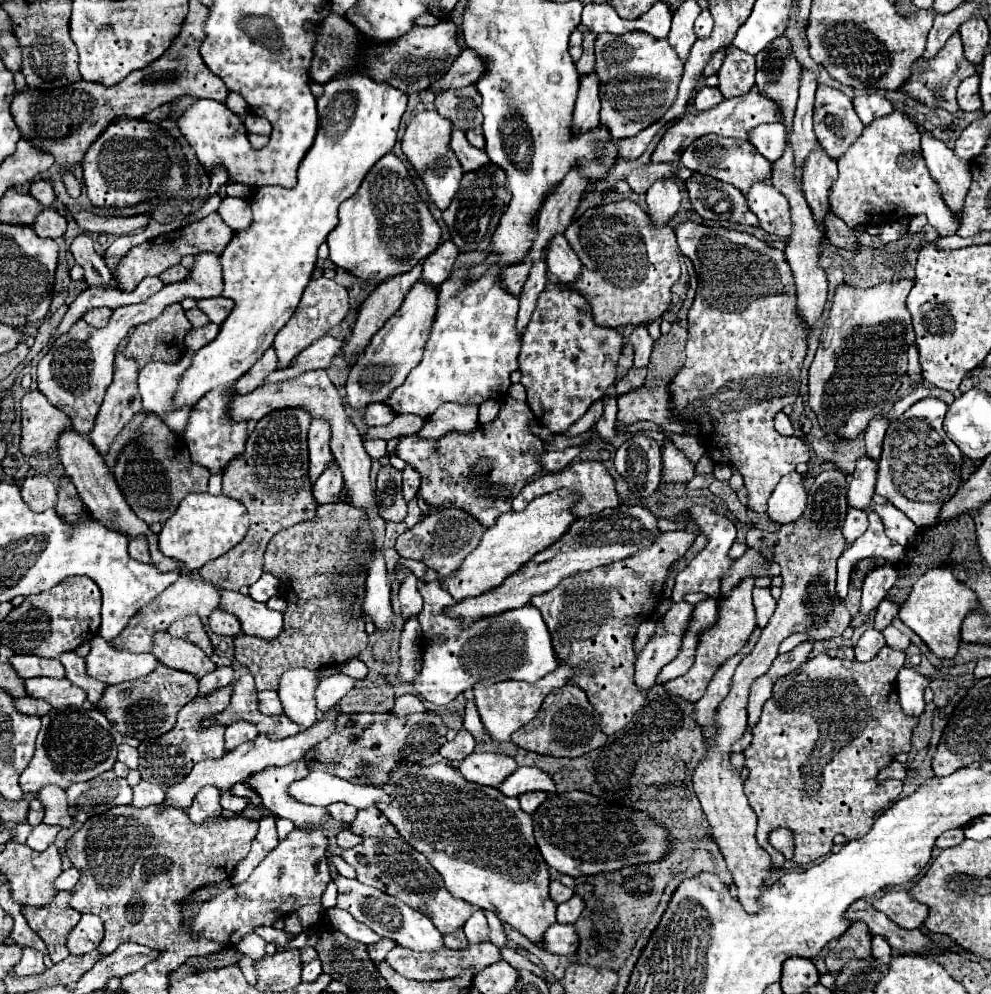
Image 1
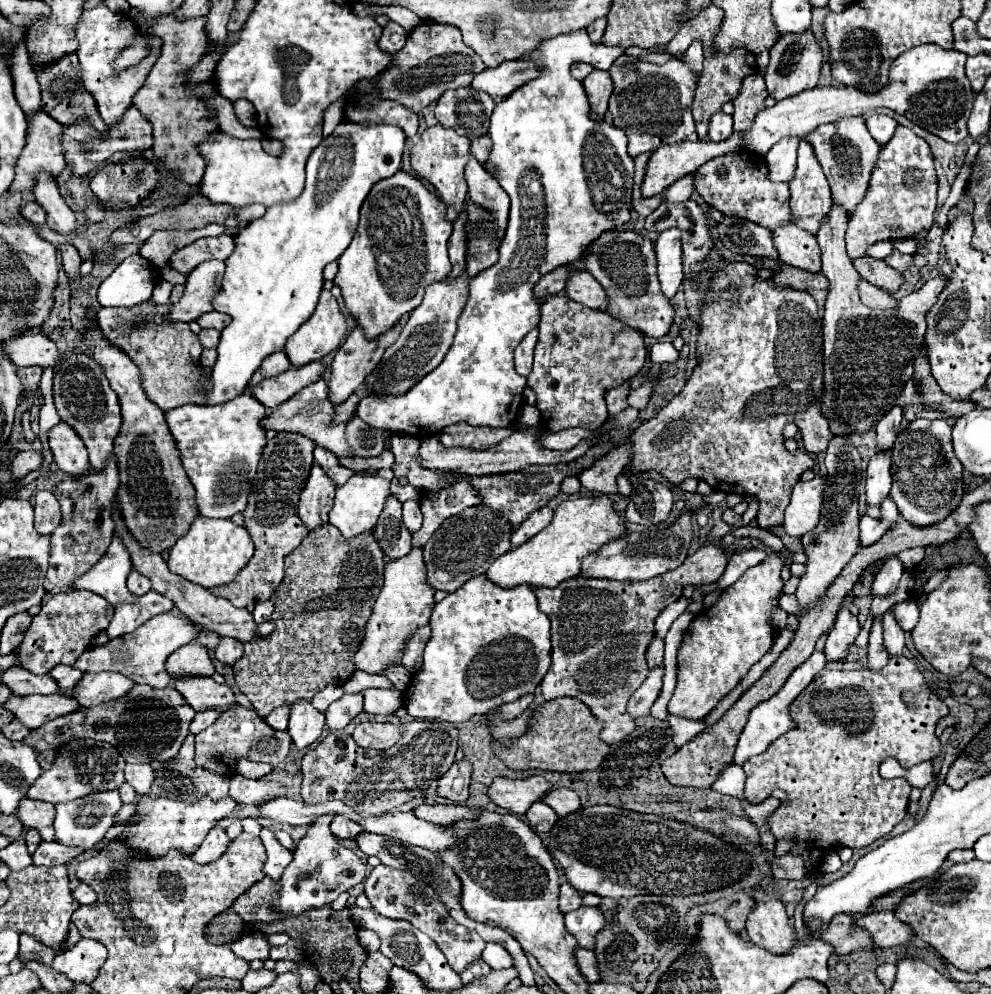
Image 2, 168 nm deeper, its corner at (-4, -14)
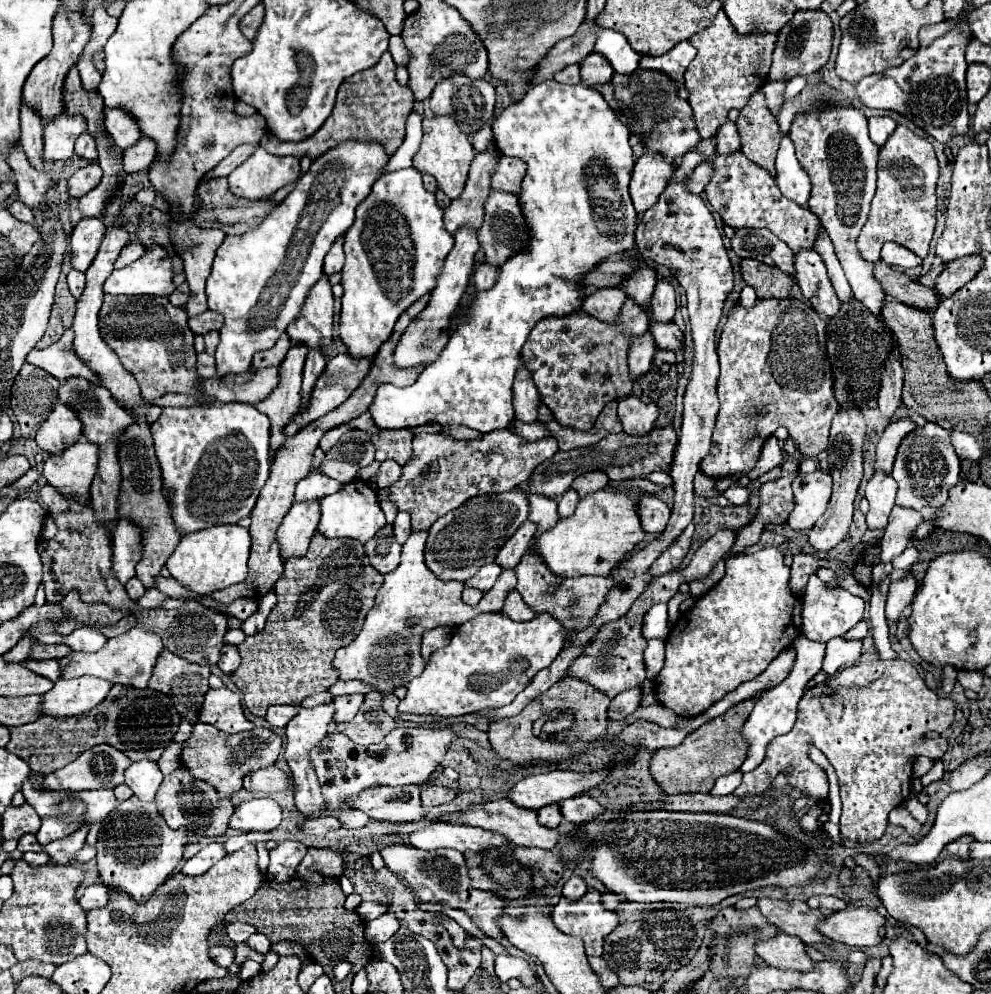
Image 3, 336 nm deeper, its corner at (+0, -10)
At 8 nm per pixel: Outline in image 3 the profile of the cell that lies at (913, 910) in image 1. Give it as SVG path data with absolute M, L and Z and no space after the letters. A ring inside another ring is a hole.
M848 906L846 910L832 912L820 922L820 932L836 942L866 948L878 946L884 938L880 936L880 928L884 928L886 918L876 910L866 906Z

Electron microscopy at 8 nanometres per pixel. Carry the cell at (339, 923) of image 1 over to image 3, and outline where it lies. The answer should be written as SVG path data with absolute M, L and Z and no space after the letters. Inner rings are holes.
M382 914L380 918L376 920L370 920L364 928L364 936L370 944L378 944L378 942L384 942L388 940L396 930L400 928L398 920L392 916L392 914Z

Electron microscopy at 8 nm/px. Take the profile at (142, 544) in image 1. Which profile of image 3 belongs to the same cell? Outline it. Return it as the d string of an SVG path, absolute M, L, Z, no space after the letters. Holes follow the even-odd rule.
M134 576L132 580L128 580L128 584L126 584L126 592L128 592L128 596L132 598L132 600L138 600L142 594L144 594L144 584Z

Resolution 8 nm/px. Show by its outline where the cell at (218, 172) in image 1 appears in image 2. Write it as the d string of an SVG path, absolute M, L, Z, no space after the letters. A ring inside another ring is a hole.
M208 224L208 226L202 228L202 230L184 230L184 232L182 232L182 230L158 230L158 232L154 232L154 234L142 244L142 248L140 248L138 254L140 254L144 260L152 262L154 266L162 268L162 266L168 264L170 256L172 256L176 250L192 244L192 242L198 240L198 238L220 236L224 230L226 230L226 226L222 226L222 224Z

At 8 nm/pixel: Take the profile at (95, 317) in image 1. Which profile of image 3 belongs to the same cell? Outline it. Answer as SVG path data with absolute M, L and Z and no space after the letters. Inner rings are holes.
M104 296L100 310L100 332L112 350L120 356L126 370L130 370L138 382L140 392L146 400L158 400L168 392L194 396L200 400L200 406L212 406L216 398L210 398L200 390L200 374L196 370L196 352L194 352L194 334L188 328L188 316L182 308L176 308L168 302L166 296Z

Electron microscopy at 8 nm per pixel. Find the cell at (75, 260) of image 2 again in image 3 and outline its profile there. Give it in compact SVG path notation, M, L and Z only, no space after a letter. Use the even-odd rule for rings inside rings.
M70 270L68 272L68 286L70 286L70 292L74 298L80 298L82 290L84 290L84 272L78 272L78 270Z

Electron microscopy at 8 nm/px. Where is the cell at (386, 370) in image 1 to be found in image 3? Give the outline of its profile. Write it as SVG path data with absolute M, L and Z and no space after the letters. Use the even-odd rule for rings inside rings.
M456 232L456 244L452 248L452 252L448 254L448 258L444 260L444 266L440 270L440 274L436 276L436 286L430 292L430 302L428 306L420 312L420 316L416 316L410 326L406 328L404 336L400 338L400 342L396 344L394 350L394 366L400 370L410 370L410 368L418 368L418 366L426 366L430 362L434 362L442 350L448 344L448 336L450 336L450 320L458 308L458 304L462 302L462 296L468 288L470 276L472 276L472 268L474 268L474 254L478 252L480 244L476 240L476 232Z

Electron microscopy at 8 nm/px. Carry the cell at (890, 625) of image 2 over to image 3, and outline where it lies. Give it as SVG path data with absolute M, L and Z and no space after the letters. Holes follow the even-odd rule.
M906 576L904 580L892 582L888 600L886 600L886 618L888 622L898 622L902 610L912 602L912 596L916 594L916 580L912 576Z

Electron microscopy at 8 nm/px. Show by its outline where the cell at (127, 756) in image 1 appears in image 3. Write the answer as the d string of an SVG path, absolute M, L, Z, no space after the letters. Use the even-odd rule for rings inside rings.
M140 760L140 762L130 764L130 768L124 772L124 778L126 778L126 784L132 788L132 792L140 800L152 802L162 782L162 772L156 762Z

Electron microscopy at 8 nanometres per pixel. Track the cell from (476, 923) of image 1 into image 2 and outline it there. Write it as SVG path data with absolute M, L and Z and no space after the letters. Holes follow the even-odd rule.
M488 942L488 946L484 948L482 960L488 966L492 966L494 970L502 970L502 968L512 968L514 966L512 956L500 944L494 944L494 942Z

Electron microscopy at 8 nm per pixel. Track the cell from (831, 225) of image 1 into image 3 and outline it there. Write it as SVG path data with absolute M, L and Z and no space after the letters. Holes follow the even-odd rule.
M878 260L874 264L874 278L882 284L882 290L892 296L894 300L900 300L908 306L920 308L920 310L934 310L940 304L940 298L932 292L932 288L922 286L920 282L910 280L910 276L902 270L894 270L892 266Z

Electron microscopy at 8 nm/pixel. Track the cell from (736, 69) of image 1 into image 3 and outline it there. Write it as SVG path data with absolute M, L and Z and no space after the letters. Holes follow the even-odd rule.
M758 88L750 96L748 104L740 110L736 126L742 140L742 154L774 176L774 158L782 136L776 128L776 120L766 104L762 88Z

